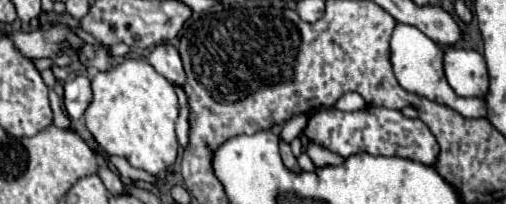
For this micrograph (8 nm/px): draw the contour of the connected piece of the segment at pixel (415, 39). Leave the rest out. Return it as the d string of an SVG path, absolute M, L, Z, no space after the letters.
M397 25L391 37L391 65L393 65L393 73L399 81L399 85L409 91L409 93L417 93L421 97L427 97L431 101L443 103L451 109L455 109L457 113L461 113L463 117L485 117L485 101L479 97L459 97L453 93L453 89L447 85L445 81L445 73L443 73L443 49L433 43L427 35L423 35L417 27L411 25Z

